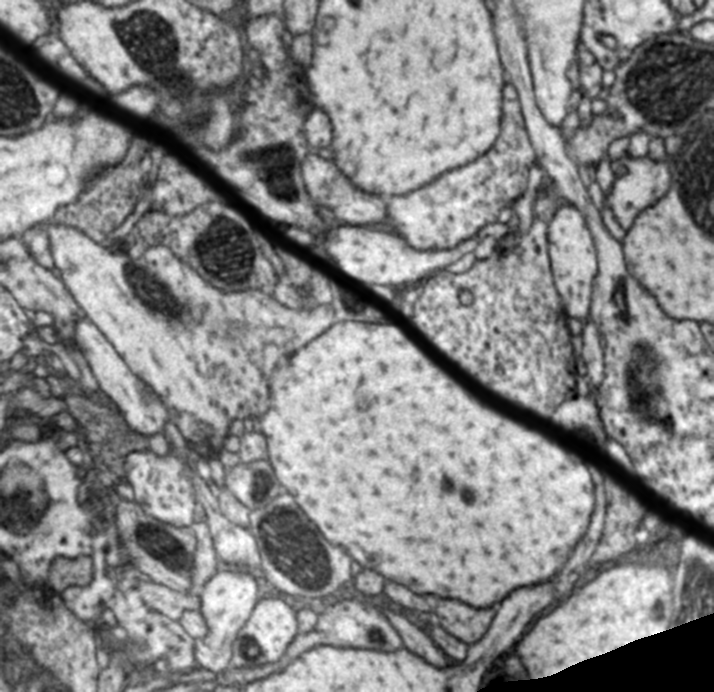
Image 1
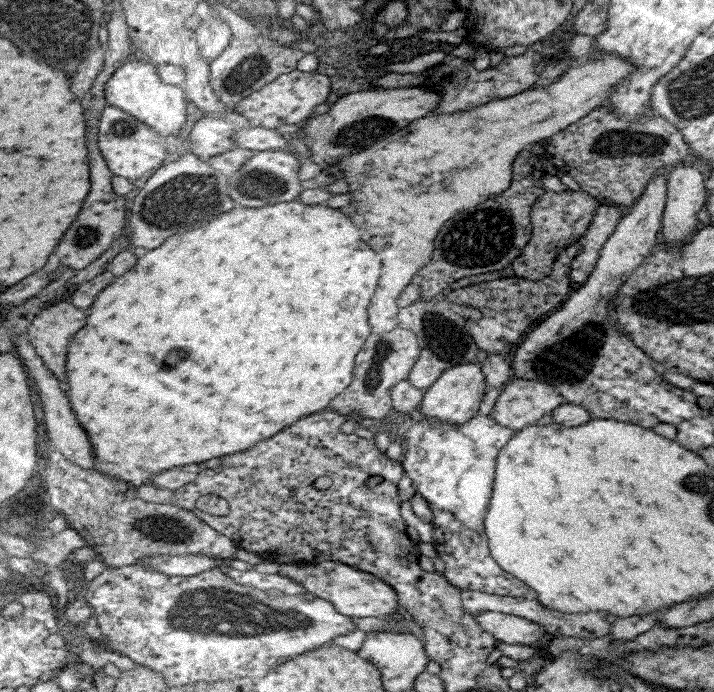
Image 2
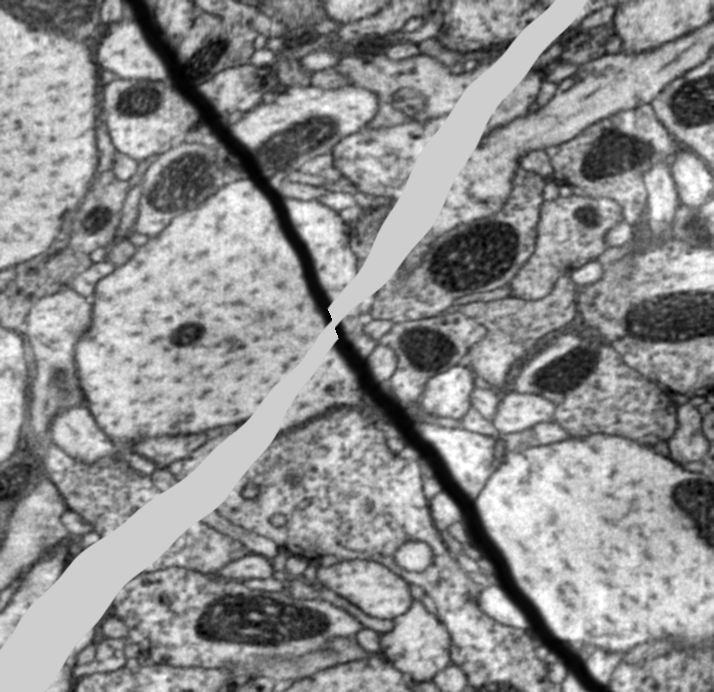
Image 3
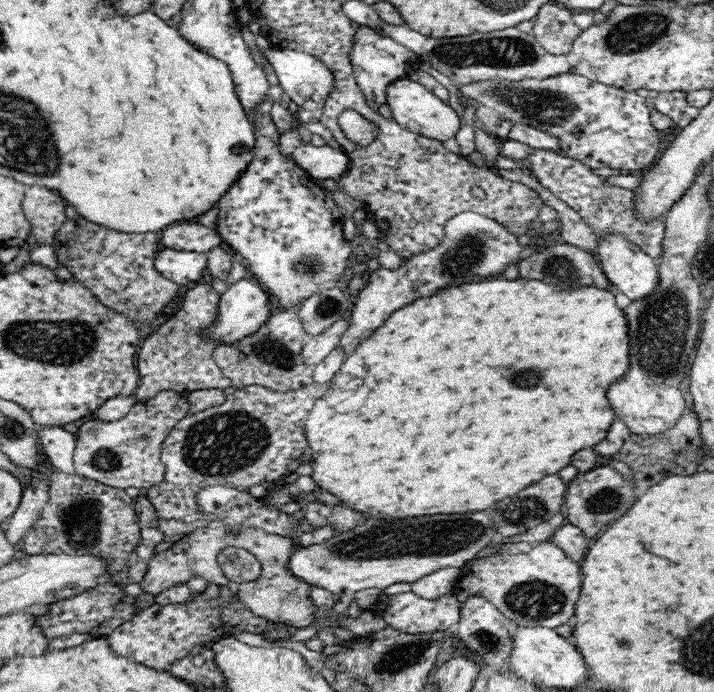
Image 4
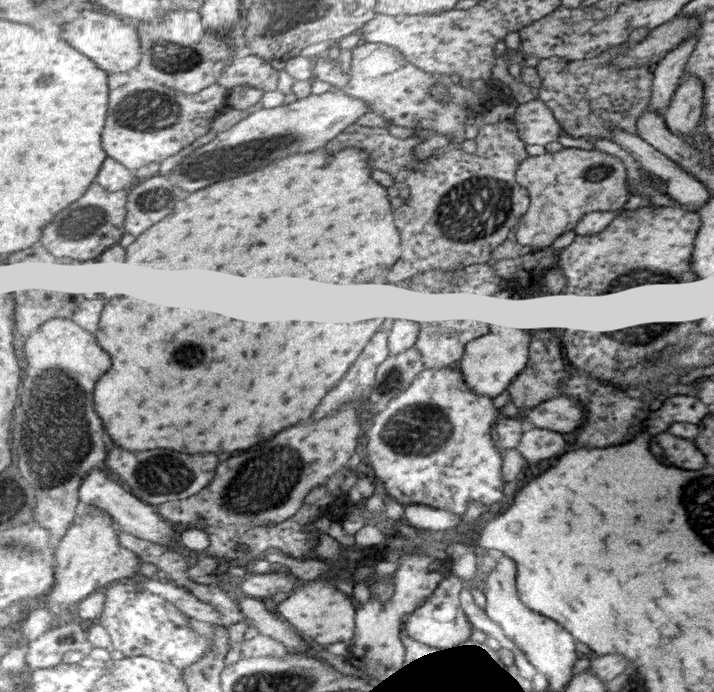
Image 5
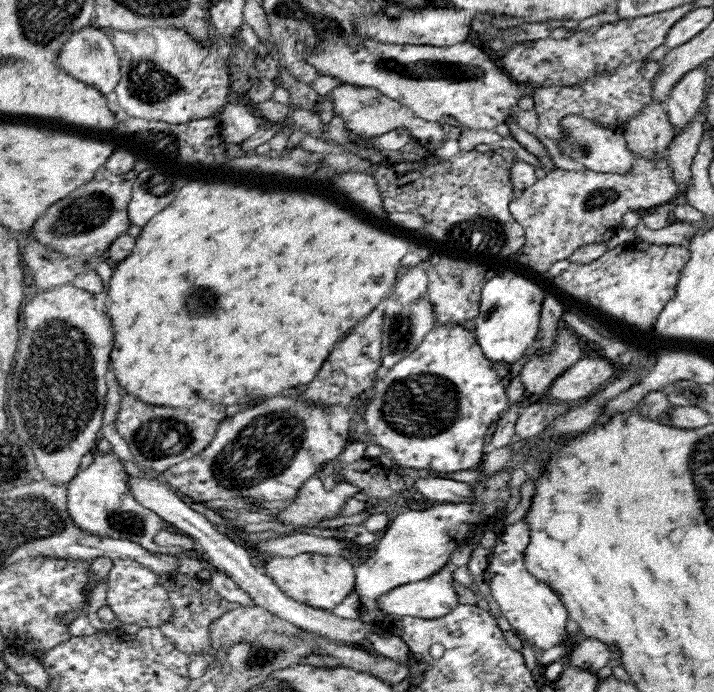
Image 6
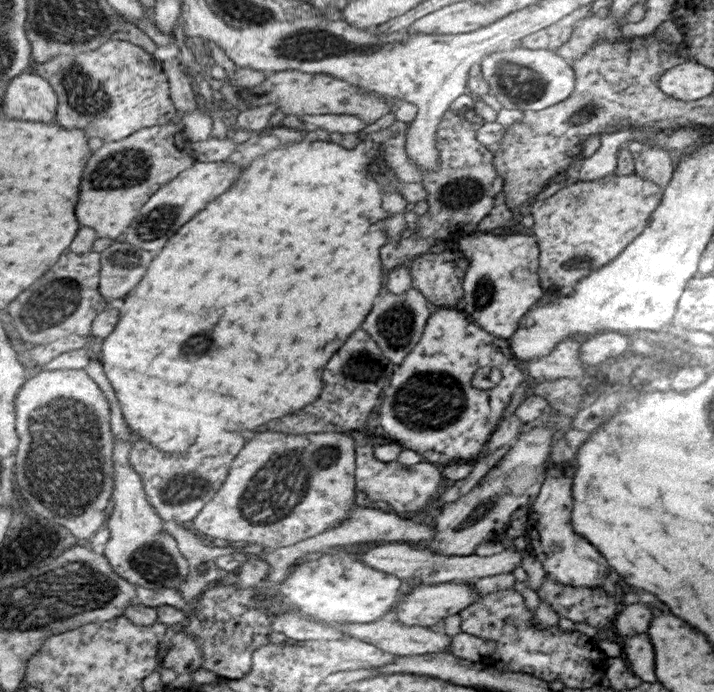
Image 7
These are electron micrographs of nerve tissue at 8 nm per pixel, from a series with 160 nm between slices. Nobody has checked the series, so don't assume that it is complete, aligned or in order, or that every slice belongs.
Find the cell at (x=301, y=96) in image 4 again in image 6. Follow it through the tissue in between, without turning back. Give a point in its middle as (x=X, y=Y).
(x=432, y=598)

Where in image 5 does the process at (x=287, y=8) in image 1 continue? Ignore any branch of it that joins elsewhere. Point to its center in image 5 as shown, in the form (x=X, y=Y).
(x=682, y=454)

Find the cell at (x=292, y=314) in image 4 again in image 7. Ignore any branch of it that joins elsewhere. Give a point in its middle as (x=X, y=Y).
(x=437, y=277)

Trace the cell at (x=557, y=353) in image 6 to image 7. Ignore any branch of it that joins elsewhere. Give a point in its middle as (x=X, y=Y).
(x=564, y=362)

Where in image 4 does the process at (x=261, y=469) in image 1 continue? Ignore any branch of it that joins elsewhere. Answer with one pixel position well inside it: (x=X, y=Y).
(x=381, y=553)

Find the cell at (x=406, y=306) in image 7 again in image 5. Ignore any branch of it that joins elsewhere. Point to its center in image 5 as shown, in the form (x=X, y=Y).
(x=395, y=374)

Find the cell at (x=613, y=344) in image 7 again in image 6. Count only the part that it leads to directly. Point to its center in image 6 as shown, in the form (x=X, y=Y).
(x=575, y=383)

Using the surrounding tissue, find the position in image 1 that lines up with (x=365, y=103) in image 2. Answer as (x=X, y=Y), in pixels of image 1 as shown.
(x=136, y=422)

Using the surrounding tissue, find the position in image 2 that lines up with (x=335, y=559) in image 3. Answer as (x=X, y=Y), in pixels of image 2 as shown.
(x=305, y=560)

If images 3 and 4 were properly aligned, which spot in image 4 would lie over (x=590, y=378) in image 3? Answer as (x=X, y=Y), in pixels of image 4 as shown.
(x=125, y=292)

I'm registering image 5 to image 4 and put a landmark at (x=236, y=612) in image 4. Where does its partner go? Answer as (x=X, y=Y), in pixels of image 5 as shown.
(x=433, y=43)

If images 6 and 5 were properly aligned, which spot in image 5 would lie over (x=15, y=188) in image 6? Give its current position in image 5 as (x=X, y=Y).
(x=7, y=199)

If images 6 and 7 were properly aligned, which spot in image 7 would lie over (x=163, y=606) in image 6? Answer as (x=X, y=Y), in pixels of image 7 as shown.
(x=221, y=649)

